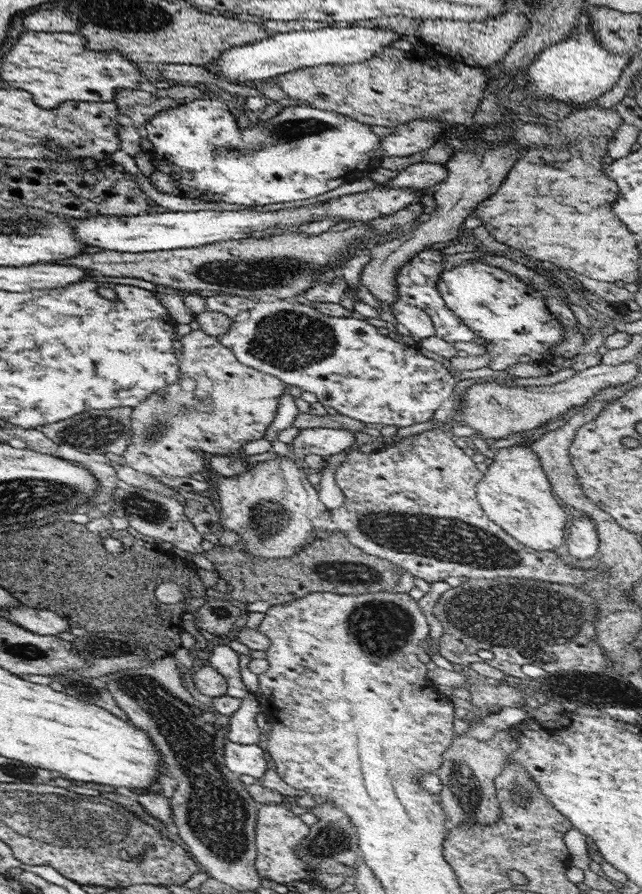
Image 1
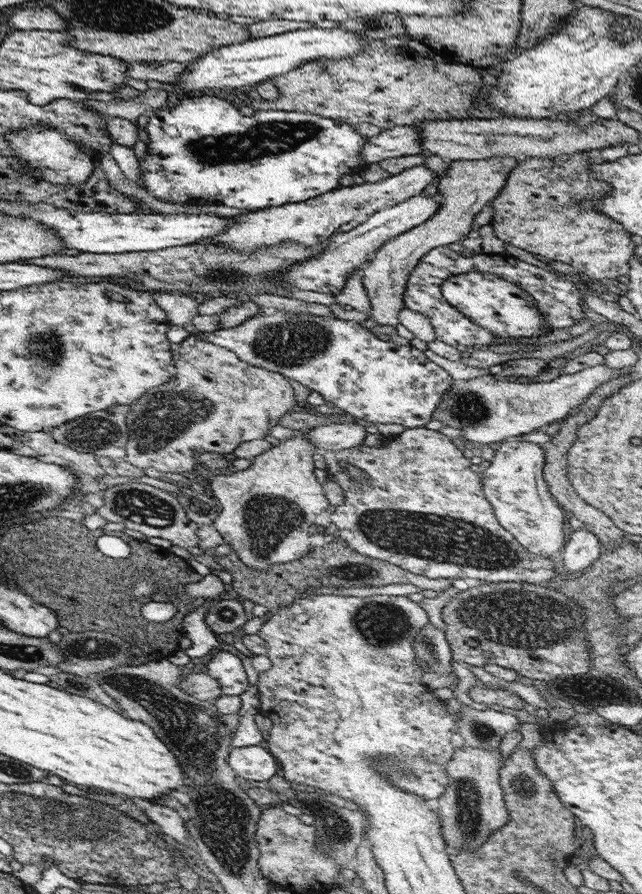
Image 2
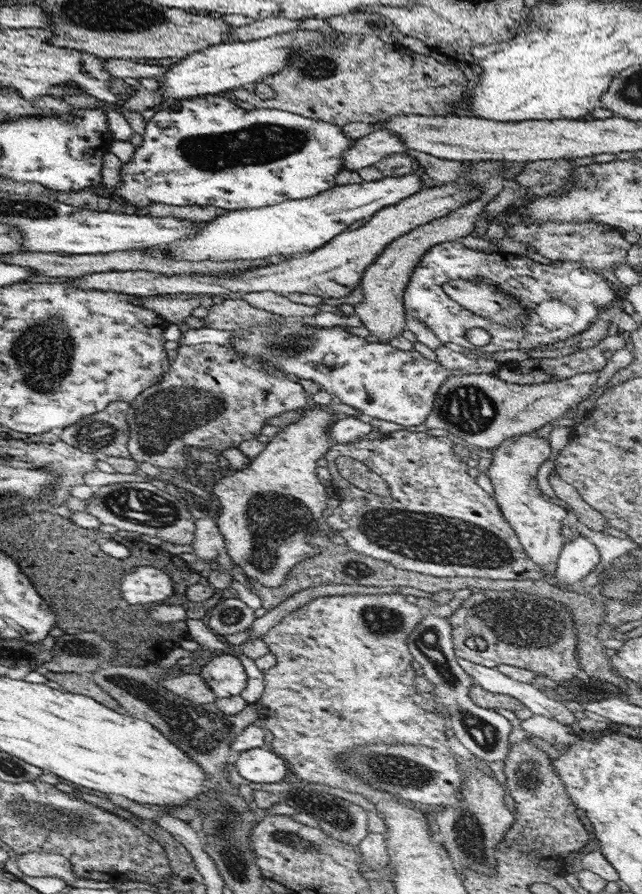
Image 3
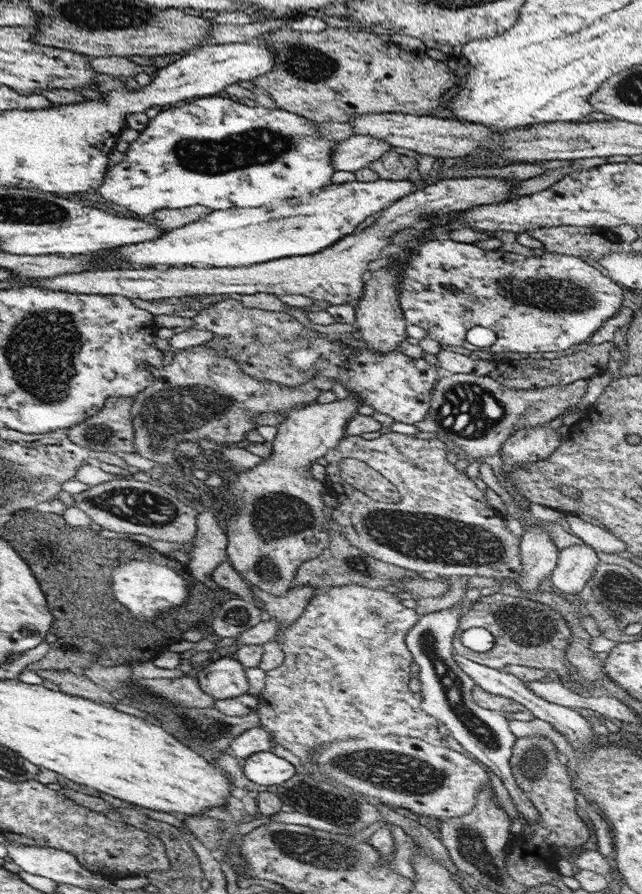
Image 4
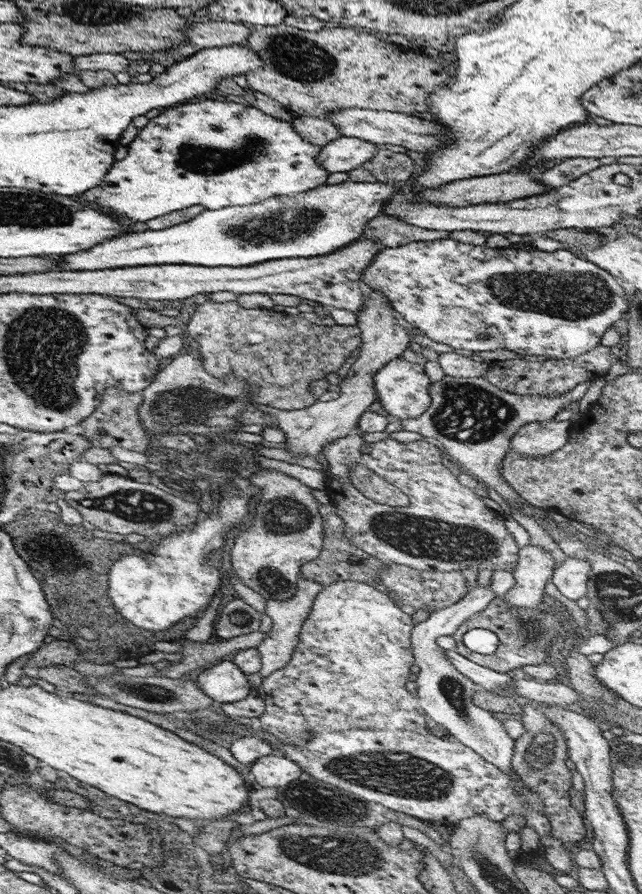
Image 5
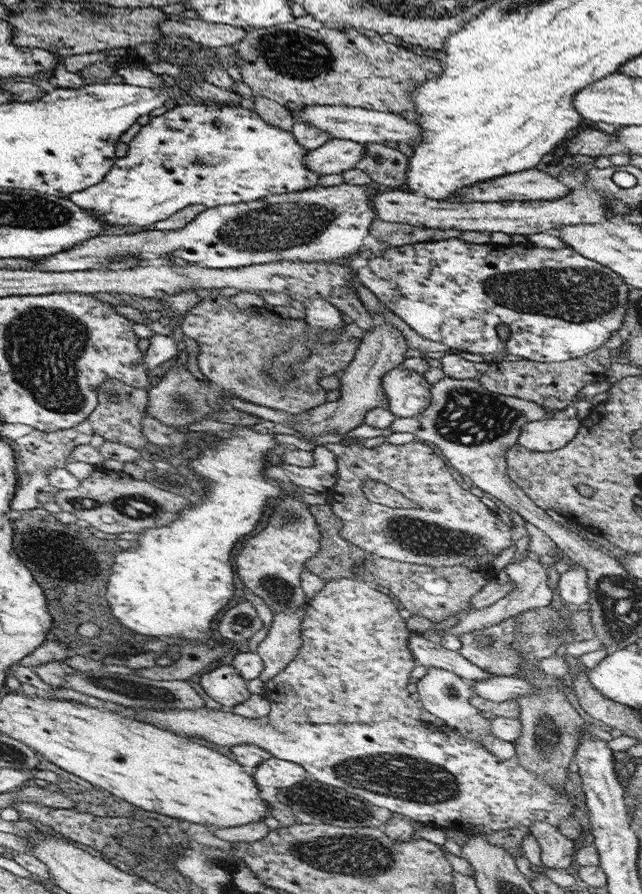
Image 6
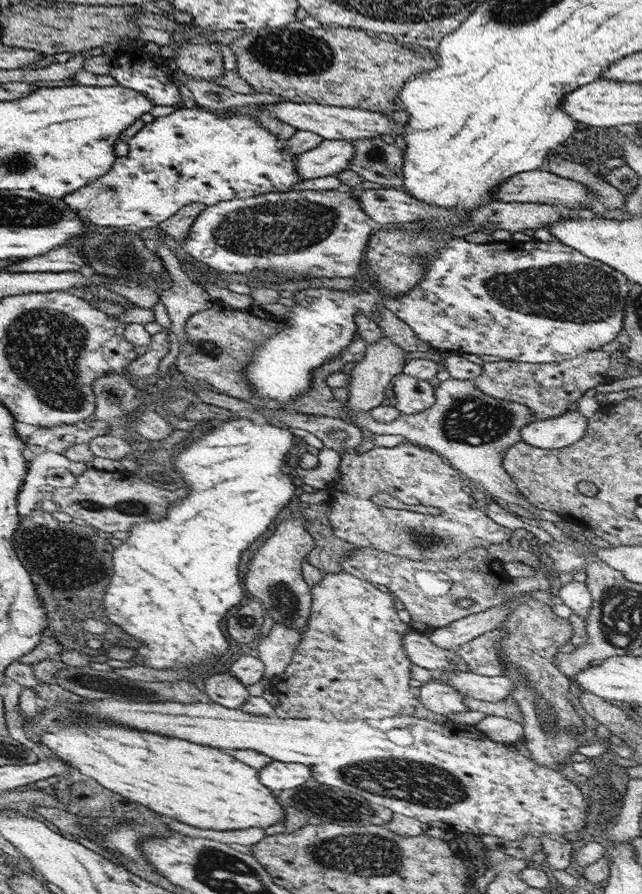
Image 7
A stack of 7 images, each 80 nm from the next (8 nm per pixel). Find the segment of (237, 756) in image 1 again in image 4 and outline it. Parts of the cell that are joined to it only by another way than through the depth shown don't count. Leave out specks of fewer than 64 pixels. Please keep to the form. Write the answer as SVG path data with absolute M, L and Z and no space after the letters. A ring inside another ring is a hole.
M269 751L258 752L243 759L241 770L247 780L261 786L282 785L295 774L291 763Z

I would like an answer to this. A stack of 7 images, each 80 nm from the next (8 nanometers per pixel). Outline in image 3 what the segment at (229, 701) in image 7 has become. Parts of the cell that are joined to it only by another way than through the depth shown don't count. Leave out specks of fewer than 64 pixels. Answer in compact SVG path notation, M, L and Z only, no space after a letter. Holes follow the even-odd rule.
M222 653L196 670L199 678L210 688L216 698L237 696L246 685L246 674L240 660Z

